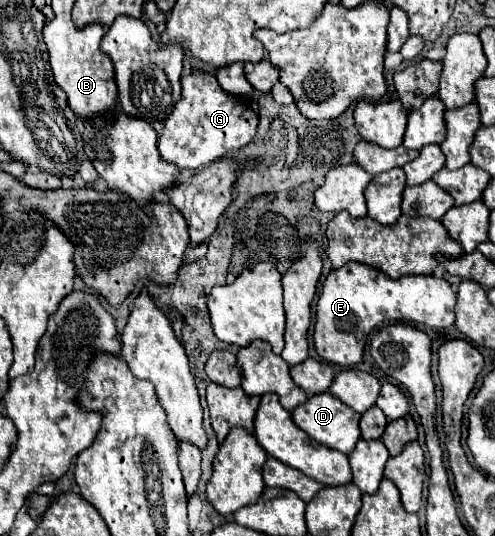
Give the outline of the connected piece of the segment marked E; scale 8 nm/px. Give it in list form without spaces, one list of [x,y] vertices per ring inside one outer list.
[[[348,262],[346,266],[332,270],[324,280],[322,294],[316,304],[314,348],[318,356],[330,364],[354,366],[362,360],[366,336],[374,326],[382,322],[418,322],[438,330],[450,328],[454,324],[454,304],[456,292],[444,278],[402,276],[390,280],[384,272],[368,264]]]

